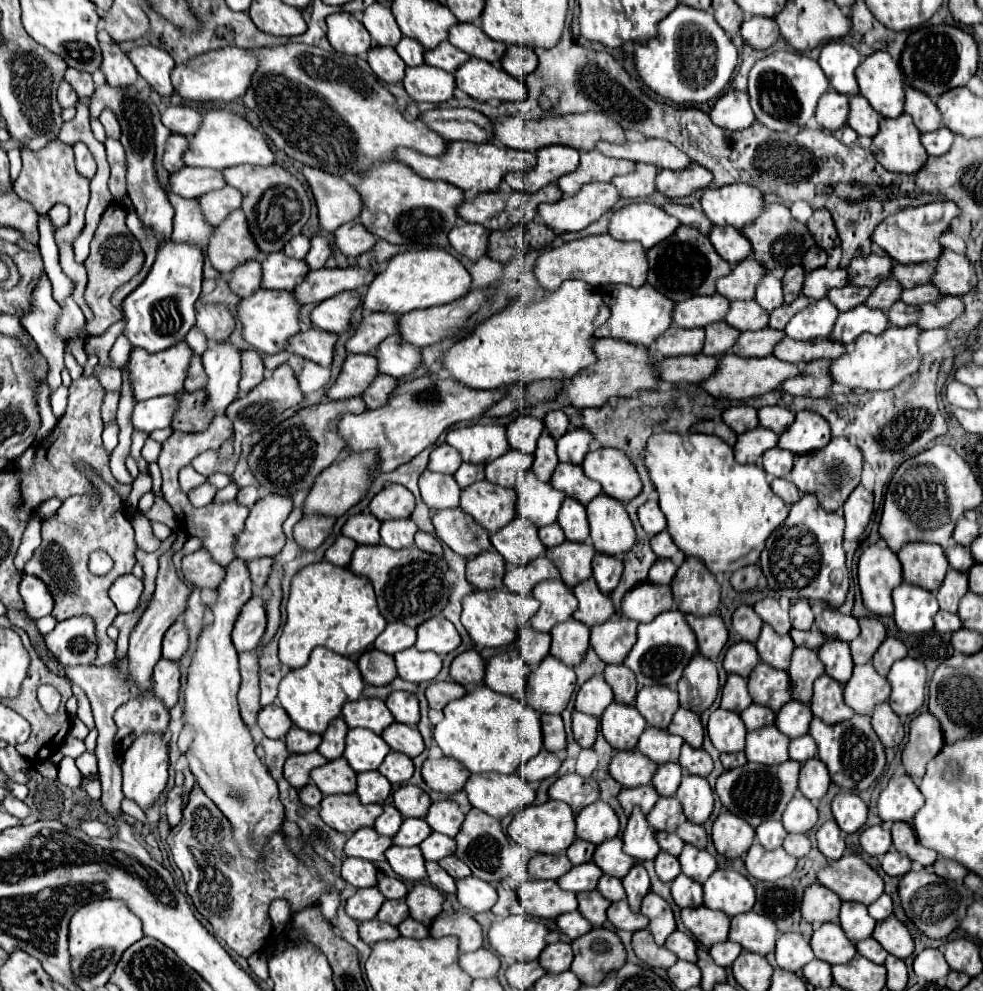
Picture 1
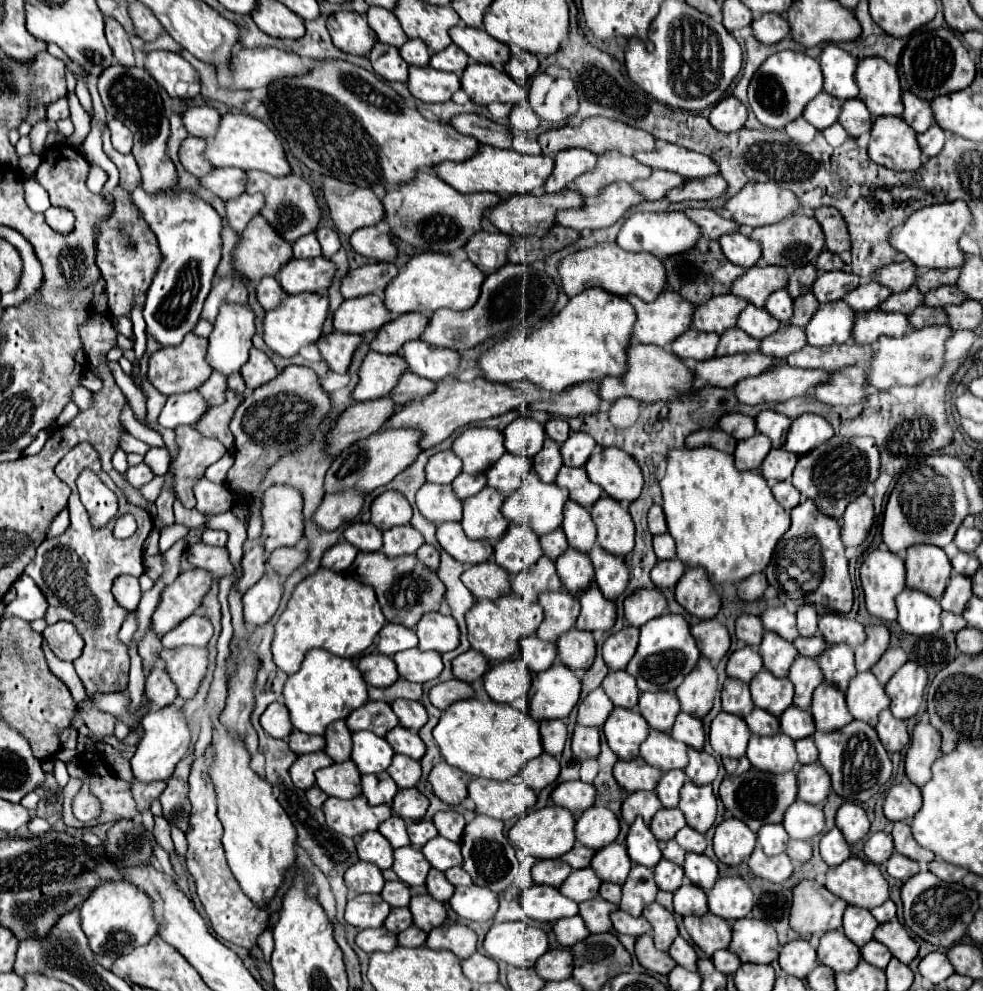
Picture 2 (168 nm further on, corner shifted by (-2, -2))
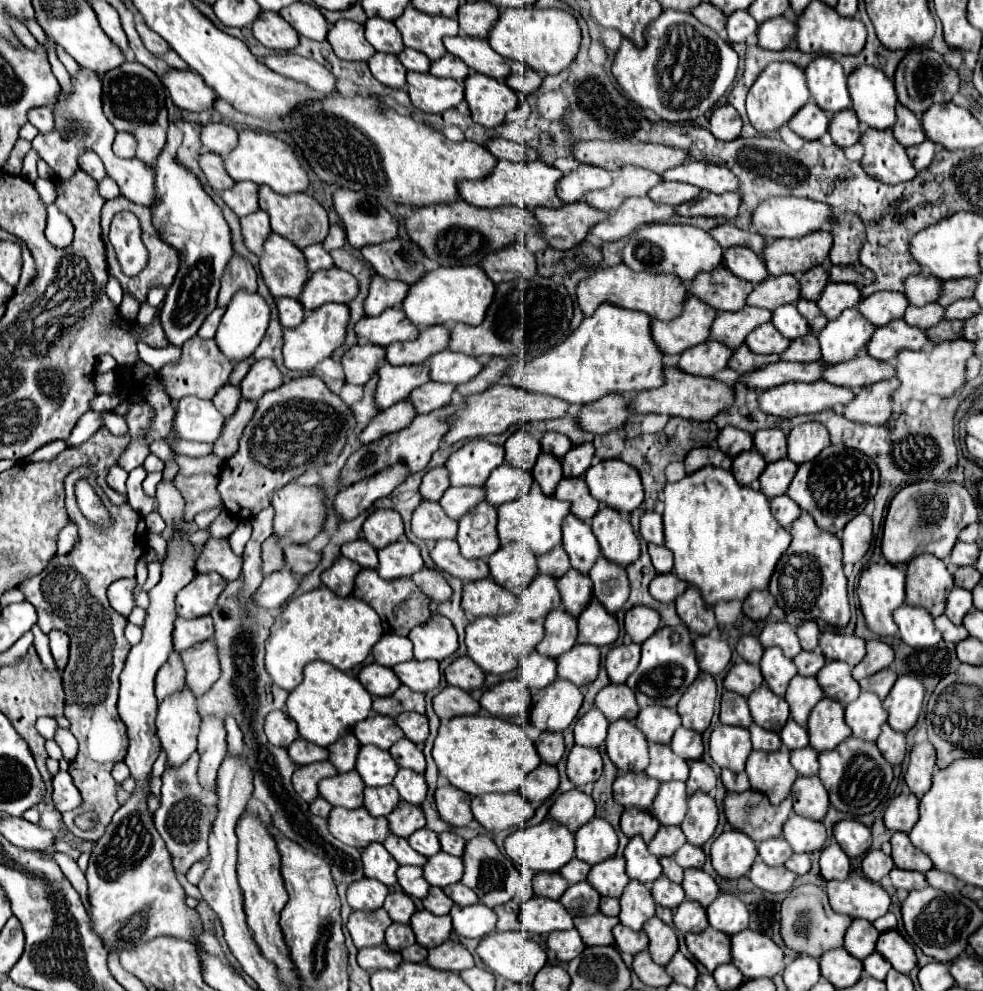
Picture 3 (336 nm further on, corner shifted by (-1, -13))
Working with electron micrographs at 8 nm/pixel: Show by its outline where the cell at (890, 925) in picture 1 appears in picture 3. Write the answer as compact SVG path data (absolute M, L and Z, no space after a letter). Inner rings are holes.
M896 930L880 934L876 952L880 952L892 964L892 968L902 974L910 974L910 970L916 966L916 954L912 946Z

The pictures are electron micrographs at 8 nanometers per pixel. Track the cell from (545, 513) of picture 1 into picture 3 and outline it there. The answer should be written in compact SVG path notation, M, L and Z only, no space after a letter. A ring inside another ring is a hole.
M534 482L530 492L520 496L514 502L506 502L498 506L498 536L500 536L500 546L510 544L510 542L520 542L526 544L536 556L552 550L562 542L562 520L568 516L570 504L558 500L556 496L546 496L542 494L540 486Z

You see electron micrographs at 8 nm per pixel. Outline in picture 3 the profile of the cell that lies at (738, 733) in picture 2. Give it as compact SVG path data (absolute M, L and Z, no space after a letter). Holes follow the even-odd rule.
M718 724L710 734L708 750L710 750L712 760L720 768L728 768L732 772L742 772L746 758L752 752L750 732L740 726Z

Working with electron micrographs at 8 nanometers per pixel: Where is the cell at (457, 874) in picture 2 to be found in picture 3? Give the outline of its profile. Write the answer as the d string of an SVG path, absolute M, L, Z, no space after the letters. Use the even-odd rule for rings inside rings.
M460 882L460 884L450 884L450 886L446 886L444 892L446 892L448 898L452 898L452 900L454 900L456 904L460 904L460 906L470 906L470 904L476 904L476 902L478 902L478 896L476 896L468 886L464 886L462 882Z

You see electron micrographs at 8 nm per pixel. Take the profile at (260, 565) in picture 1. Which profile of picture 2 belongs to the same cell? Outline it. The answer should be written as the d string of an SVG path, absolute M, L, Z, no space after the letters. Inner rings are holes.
M279 547L271 553L267 567L277 569L279 575L289 577L297 567L301 567L307 561L307 551L299 551L295 547Z

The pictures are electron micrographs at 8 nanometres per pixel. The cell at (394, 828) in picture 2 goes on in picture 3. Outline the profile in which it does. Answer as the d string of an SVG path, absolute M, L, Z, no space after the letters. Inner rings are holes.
M390 834L384 840L384 848L394 856L394 860L398 864L412 864L412 866L424 866L426 864L426 856L418 854L416 850L412 850L410 844L406 842L406 838Z

